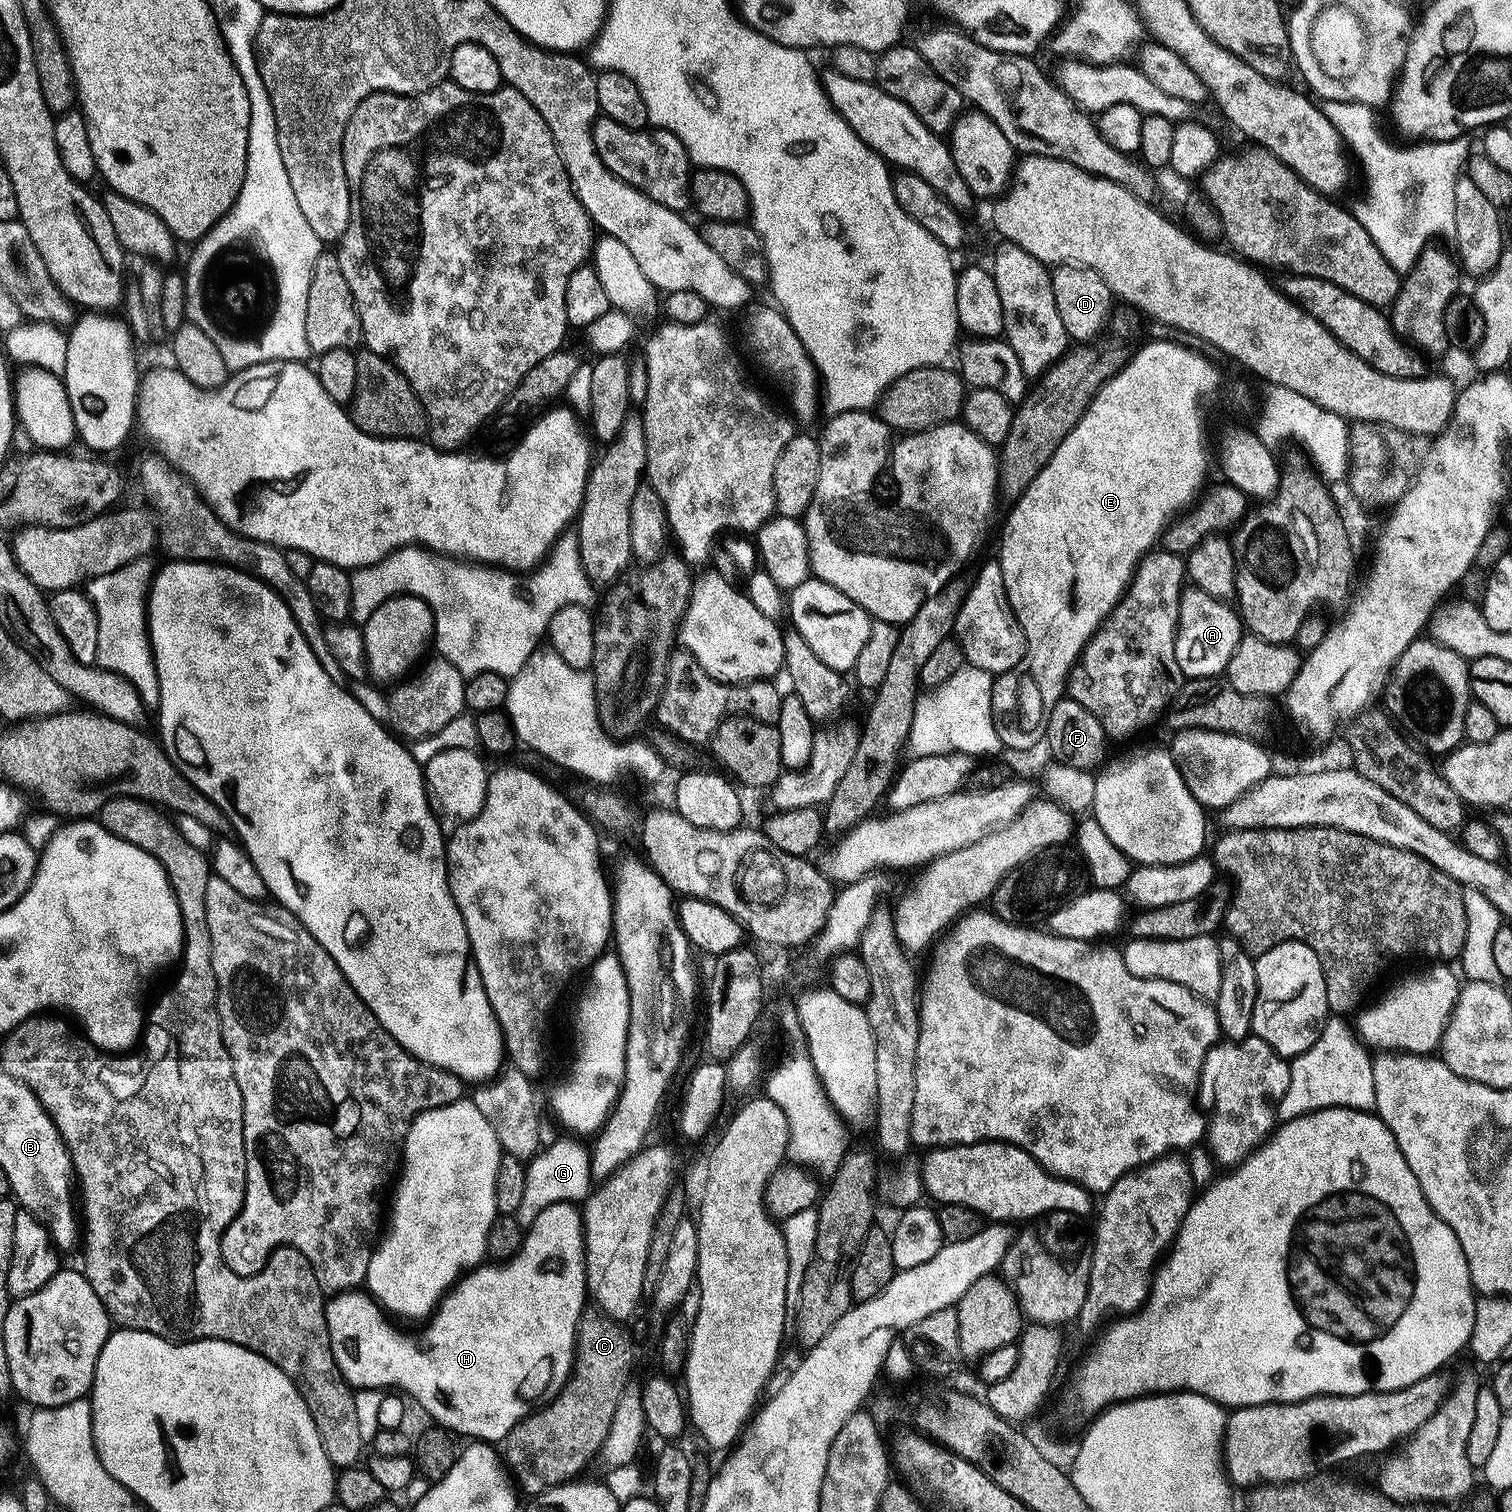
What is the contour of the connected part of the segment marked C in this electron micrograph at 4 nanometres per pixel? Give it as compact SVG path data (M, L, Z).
M598 1306L585 1307L576 1335L576 1363L568 1385L555 1397L553 1404L545 1403L539 1410L533 1411L531 1416L514 1426L514 1430L510 1430L508 1437L502 1441L503 1463L523 1495L525 1492L528 1498L535 1498L559 1484L575 1481L579 1477L576 1475L587 1466L591 1458L595 1454L597 1457L612 1428L614 1414L618 1412L618 1402L622 1402L622 1398L630 1391L631 1384L628 1383L636 1368L636 1346L637 1341L621 1321L607 1316Z

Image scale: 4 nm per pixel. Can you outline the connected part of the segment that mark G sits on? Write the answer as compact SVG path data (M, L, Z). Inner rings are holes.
M568 1138L557 1144L549 1143L535 1160L528 1164L526 1178L526 1195L522 1202L522 1210L518 1210L516 1219L524 1229L529 1229L536 1223L538 1214L555 1204L579 1205L587 1201L594 1191L592 1179L592 1152L584 1149L579 1139Z

